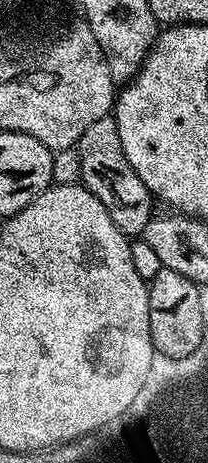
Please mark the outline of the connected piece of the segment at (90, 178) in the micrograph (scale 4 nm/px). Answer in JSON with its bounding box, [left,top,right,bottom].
[77,115,153,236]

